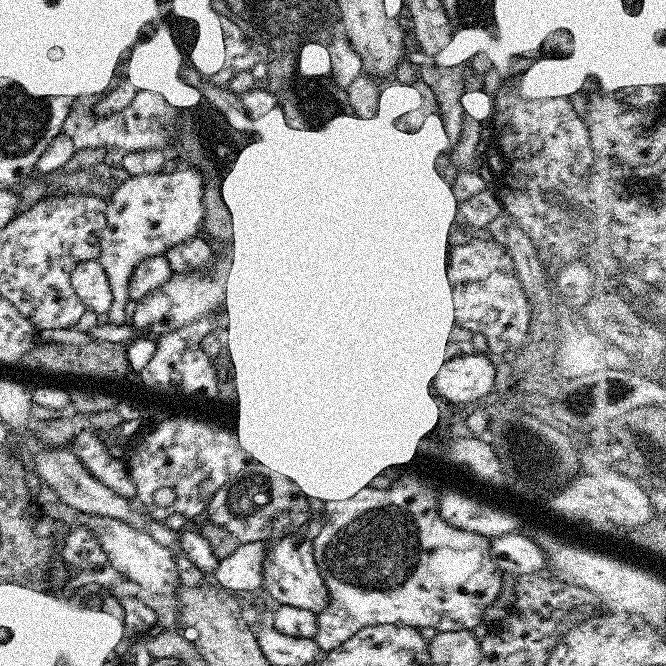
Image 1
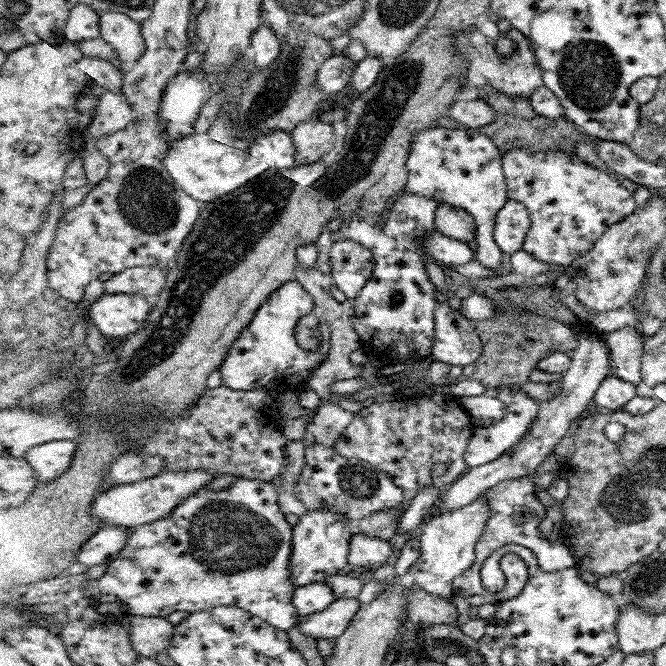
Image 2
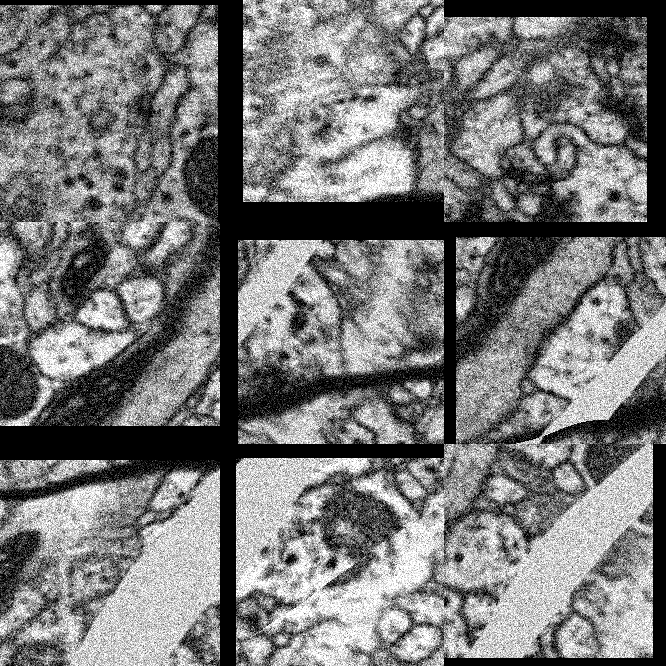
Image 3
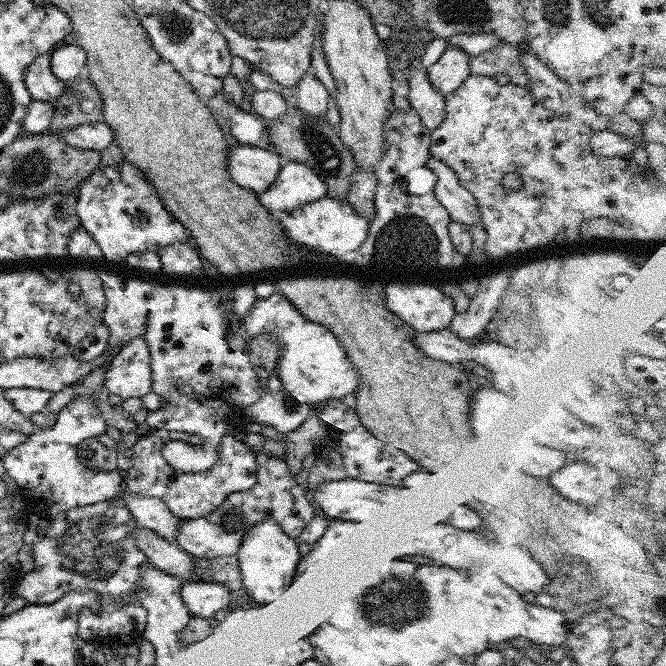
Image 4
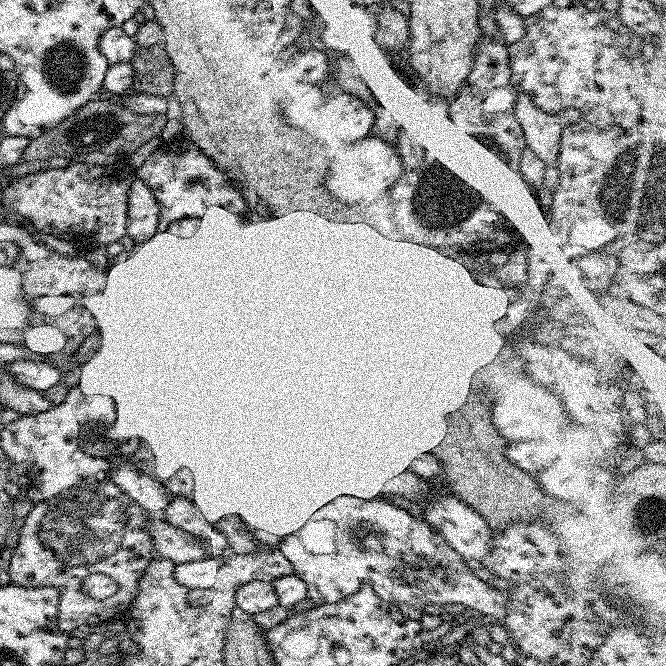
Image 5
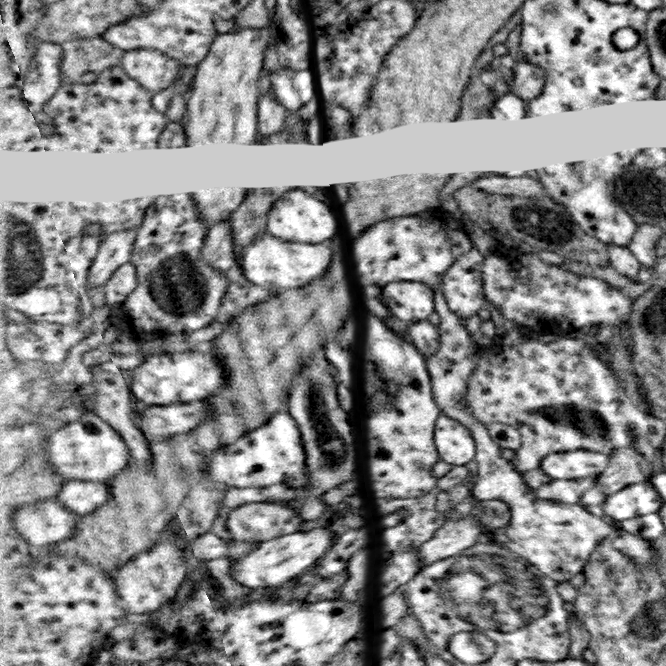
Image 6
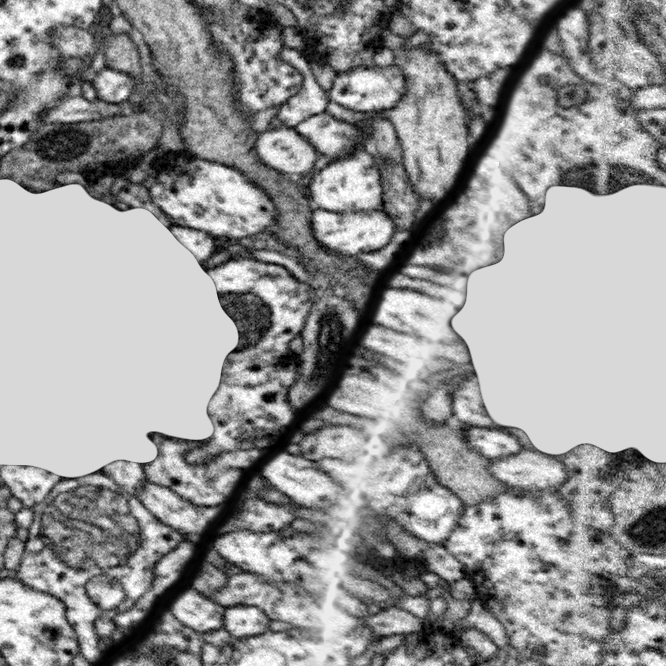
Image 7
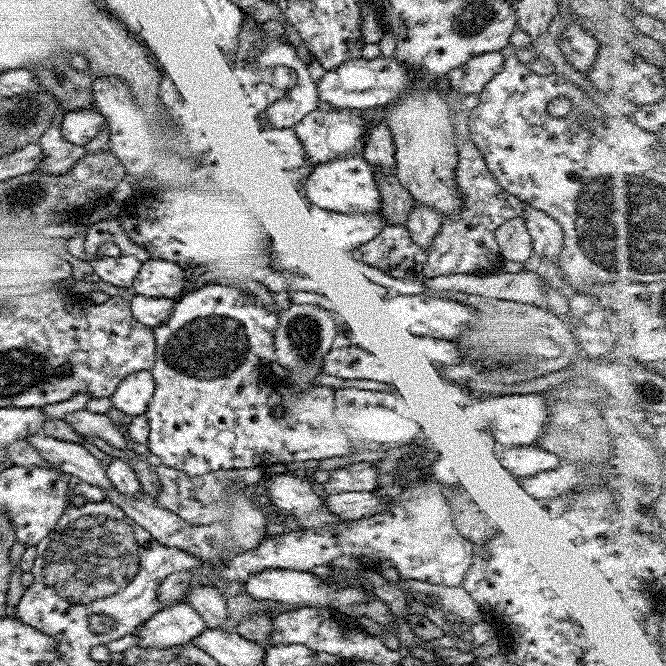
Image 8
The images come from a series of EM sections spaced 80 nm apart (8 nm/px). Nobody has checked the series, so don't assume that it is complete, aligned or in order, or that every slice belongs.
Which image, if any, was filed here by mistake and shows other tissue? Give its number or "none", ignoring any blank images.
none

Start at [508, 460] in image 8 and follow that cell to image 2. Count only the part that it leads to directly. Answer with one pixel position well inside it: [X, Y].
[48, 461]

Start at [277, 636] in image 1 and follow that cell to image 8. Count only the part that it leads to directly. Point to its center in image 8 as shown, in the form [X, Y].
[234, 651]

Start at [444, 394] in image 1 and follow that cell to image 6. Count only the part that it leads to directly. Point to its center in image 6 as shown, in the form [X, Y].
[173, 378]

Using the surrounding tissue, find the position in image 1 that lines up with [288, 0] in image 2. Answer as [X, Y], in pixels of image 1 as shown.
[316, 30]

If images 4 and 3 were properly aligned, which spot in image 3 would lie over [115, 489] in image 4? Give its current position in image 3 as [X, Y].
[523, 26]

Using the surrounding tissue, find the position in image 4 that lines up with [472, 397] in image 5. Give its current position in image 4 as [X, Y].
[438, 399]

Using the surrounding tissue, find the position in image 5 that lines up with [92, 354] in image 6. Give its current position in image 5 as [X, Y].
[518, 297]

